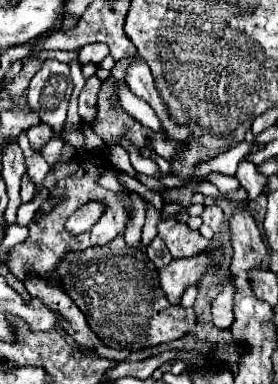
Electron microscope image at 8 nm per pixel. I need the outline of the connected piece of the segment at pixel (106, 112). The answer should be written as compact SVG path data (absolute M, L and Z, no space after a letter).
M135 58L117 62L111 71L111 77L103 81L103 86L99 90L99 106L97 106L93 130L105 140L107 146L117 144L117 138L127 138L137 150L149 148L153 152L151 140L169 140L169 142L175 142L175 140L167 136L165 128L161 128L159 132L153 132L151 128L145 128L141 122L137 122L133 116L129 116L123 110L115 91L114 81L124 82L129 60L135 60Z

